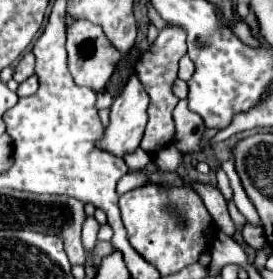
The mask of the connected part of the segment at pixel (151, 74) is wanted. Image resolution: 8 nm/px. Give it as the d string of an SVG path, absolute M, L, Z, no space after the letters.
M167 24L167 26L159 32L155 44L141 56L141 60L139 60L137 66L135 66L135 72L137 72L139 80L143 82L147 94L151 96L149 122L147 122L147 128L145 128L145 134L143 134L143 140L141 140L141 148L143 148L145 152L149 152L149 154L159 152L161 148L169 146L169 144L175 140L175 124L173 124L171 112L173 112L173 108L177 106L179 98L173 96L171 84L173 84L173 80L177 78L177 62L179 62L179 58L187 52L187 42L185 42L185 38L187 38L187 34L185 34L183 28Z

